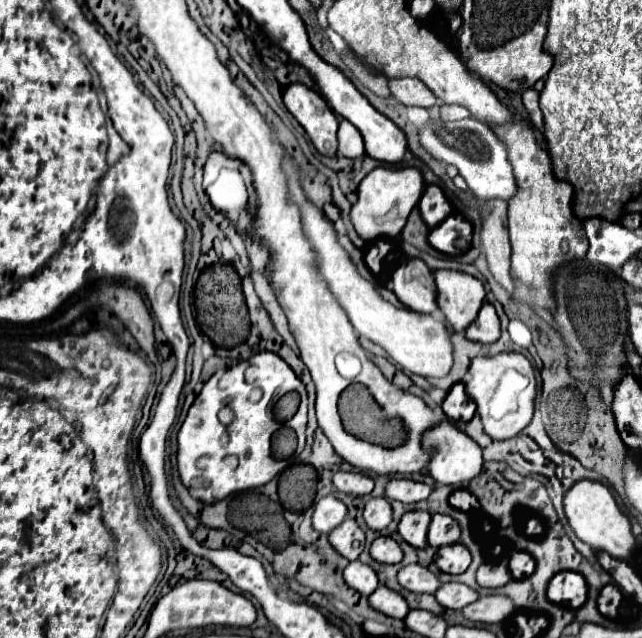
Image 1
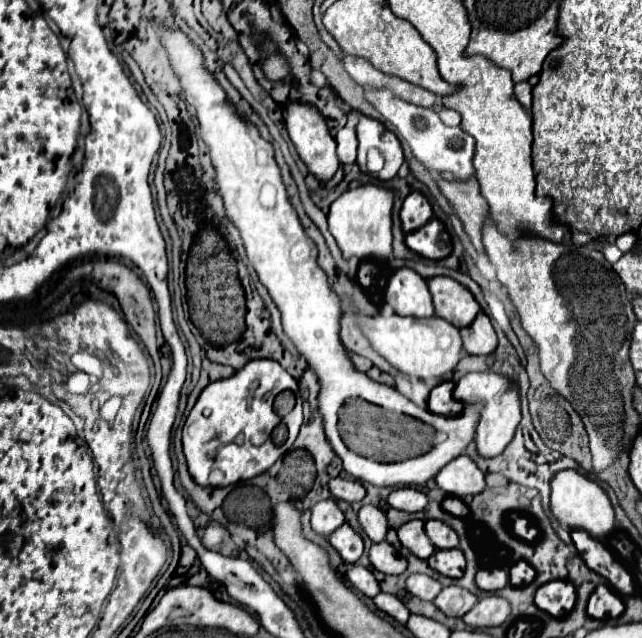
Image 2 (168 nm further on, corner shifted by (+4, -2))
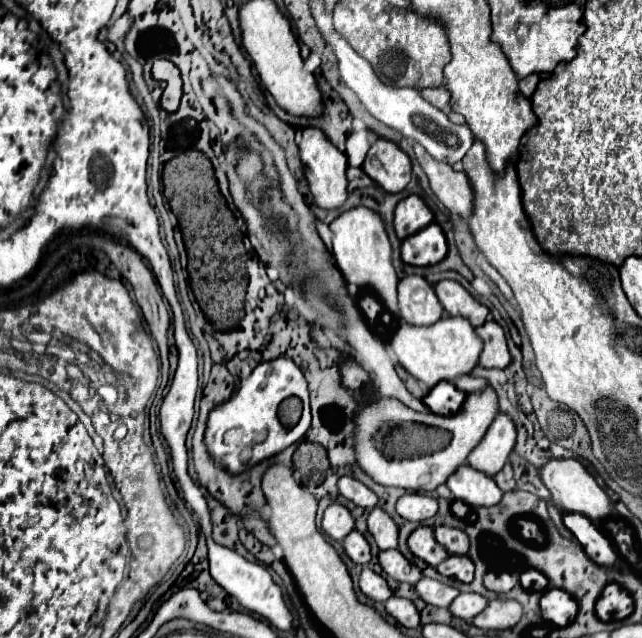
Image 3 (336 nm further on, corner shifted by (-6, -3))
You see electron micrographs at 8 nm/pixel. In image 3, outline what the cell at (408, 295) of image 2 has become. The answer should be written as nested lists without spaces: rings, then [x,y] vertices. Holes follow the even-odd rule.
[[[405,276],[399,282],[399,312],[407,324],[431,326],[443,316],[443,306],[425,278]]]

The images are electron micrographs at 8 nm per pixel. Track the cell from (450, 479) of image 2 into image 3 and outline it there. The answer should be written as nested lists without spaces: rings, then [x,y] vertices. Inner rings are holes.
[[[459,466],[449,476],[447,486],[457,500],[469,506],[495,506],[503,498],[503,492],[495,480],[471,466]]]

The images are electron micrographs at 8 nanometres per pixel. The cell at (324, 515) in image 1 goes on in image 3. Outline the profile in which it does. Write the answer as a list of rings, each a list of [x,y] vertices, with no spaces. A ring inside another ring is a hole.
[[[331,504],[323,514],[323,532],[333,540],[343,540],[355,528],[351,512],[341,504]]]

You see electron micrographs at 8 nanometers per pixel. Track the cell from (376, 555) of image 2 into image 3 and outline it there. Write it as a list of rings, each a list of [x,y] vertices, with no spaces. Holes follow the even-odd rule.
[[[385,550],[379,554],[379,564],[383,566],[385,574],[395,578],[397,582],[417,584],[421,580],[421,572],[417,566],[413,566],[399,550]]]

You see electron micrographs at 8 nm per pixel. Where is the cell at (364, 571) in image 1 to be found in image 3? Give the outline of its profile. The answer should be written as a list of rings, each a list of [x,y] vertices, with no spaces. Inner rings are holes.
[[[367,566],[361,570],[359,588],[361,588],[361,592],[363,592],[367,598],[371,598],[371,600],[375,600],[375,602],[385,602],[385,600],[391,598],[391,590],[389,590],[385,578],[381,578],[379,574],[375,574],[375,572],[373,572],[371,568],[367,568]]]

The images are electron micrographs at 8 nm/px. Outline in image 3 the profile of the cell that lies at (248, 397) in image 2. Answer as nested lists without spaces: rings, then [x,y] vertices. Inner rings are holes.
[[[275,358],[269,362],[259,364],[251,376],[243,382],[243,386],[233,394],[225,404],[211,410],[207,420],[207,432],[205,432],[205,444],[209,454],[215,462],[219,462],[225,470],[239,474],[249,466],[255,466],[261,460],[267,460],[287,446],[295,444],[307,428],[311,426],[311,410],[309,410],[309,392],[307,392],[307,380],[303,372],[297,368],[297,364],[289,358]],[[299,396],[303,400],[303,416],[299,424],[293,428],[283,428],[277,418],[279,404],[289,398]]]

